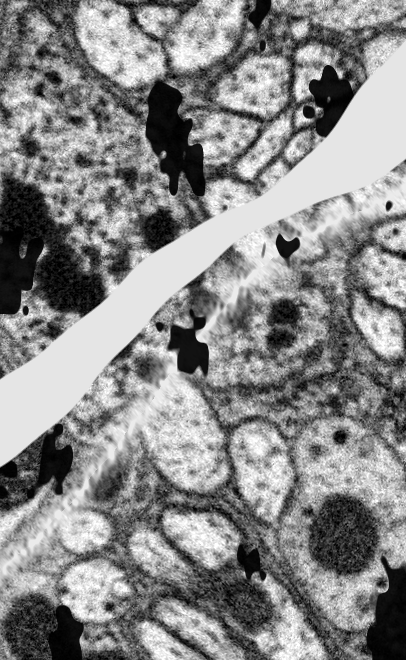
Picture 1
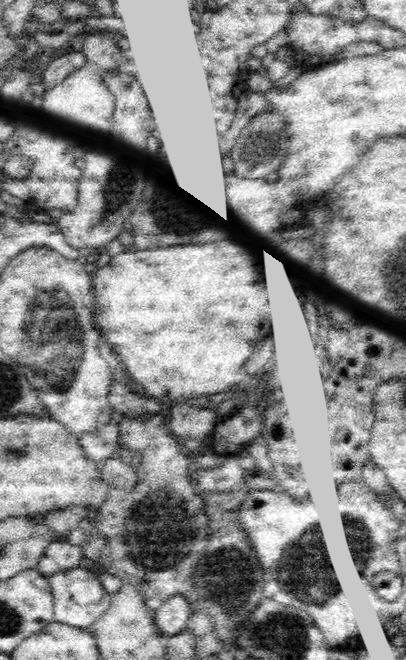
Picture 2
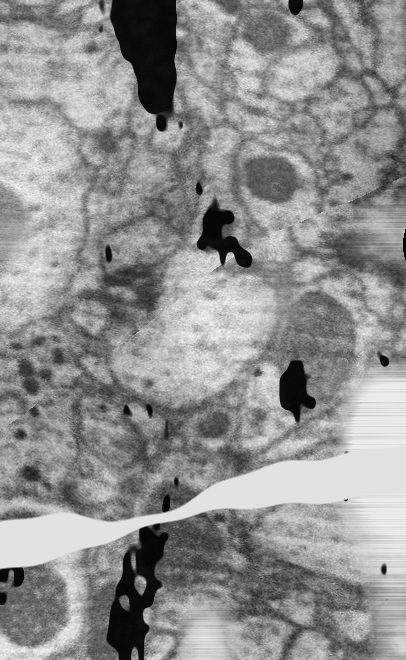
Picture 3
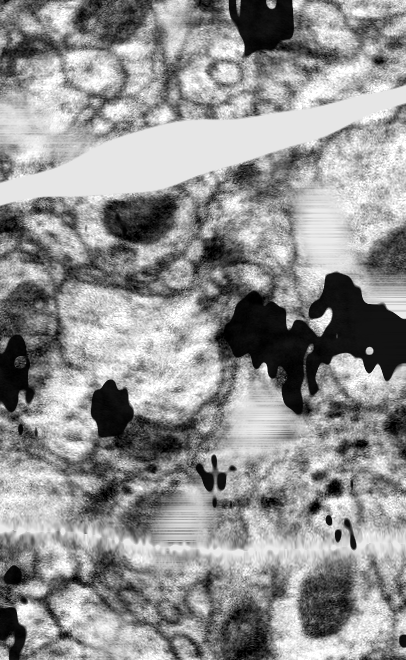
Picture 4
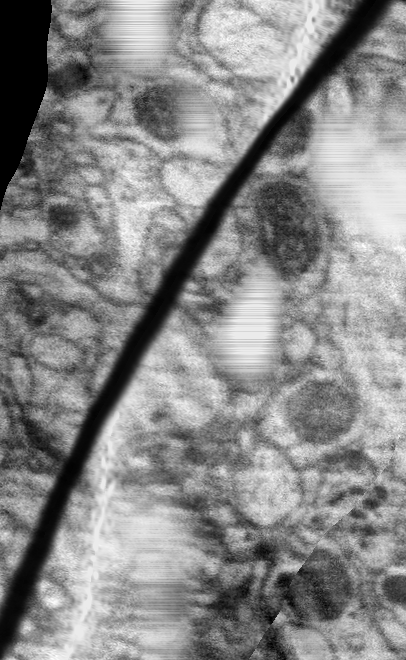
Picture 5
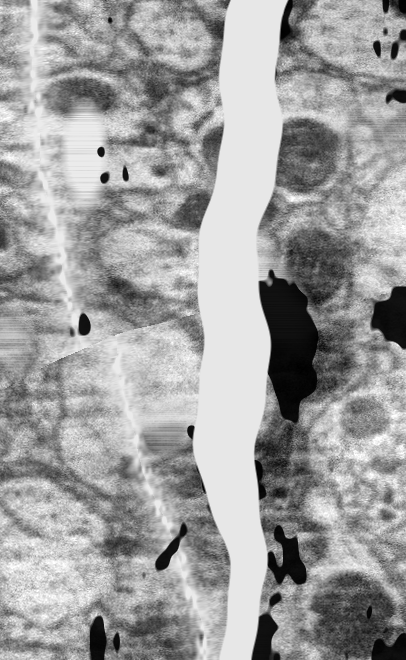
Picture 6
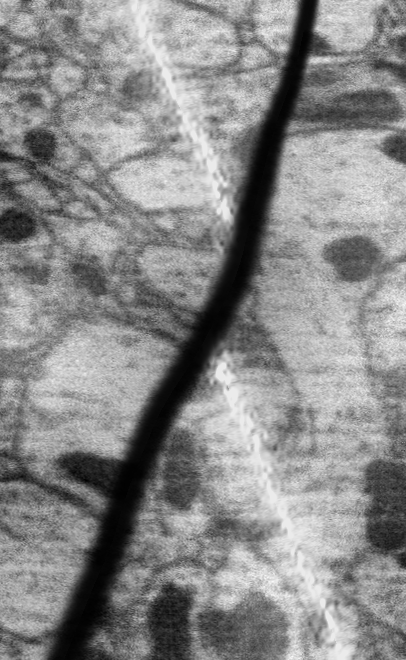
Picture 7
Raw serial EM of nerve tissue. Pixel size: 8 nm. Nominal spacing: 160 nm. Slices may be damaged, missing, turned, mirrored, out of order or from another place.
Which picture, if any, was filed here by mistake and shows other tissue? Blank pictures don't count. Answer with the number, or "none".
1

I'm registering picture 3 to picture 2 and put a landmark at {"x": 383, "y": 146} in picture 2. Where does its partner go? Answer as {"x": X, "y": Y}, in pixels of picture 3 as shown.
{"x": 45, "y": 116}

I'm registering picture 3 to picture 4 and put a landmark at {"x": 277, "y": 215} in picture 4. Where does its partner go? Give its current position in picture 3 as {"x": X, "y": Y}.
{"x": 110, "y": 181}

